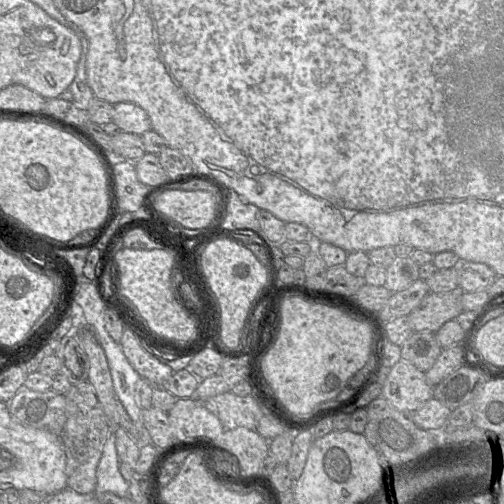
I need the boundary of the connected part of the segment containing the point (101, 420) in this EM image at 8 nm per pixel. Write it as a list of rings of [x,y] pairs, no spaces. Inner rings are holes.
[[[88,381],[72,385],[66,395],[58,394],[52,389],[39,392],[23,386],[6,404],[12,417],[23,426],[61,435],[66,455],[68,488],[80,494],[95,491],[97,467],[111,433],[111,425],[93,386]]]

